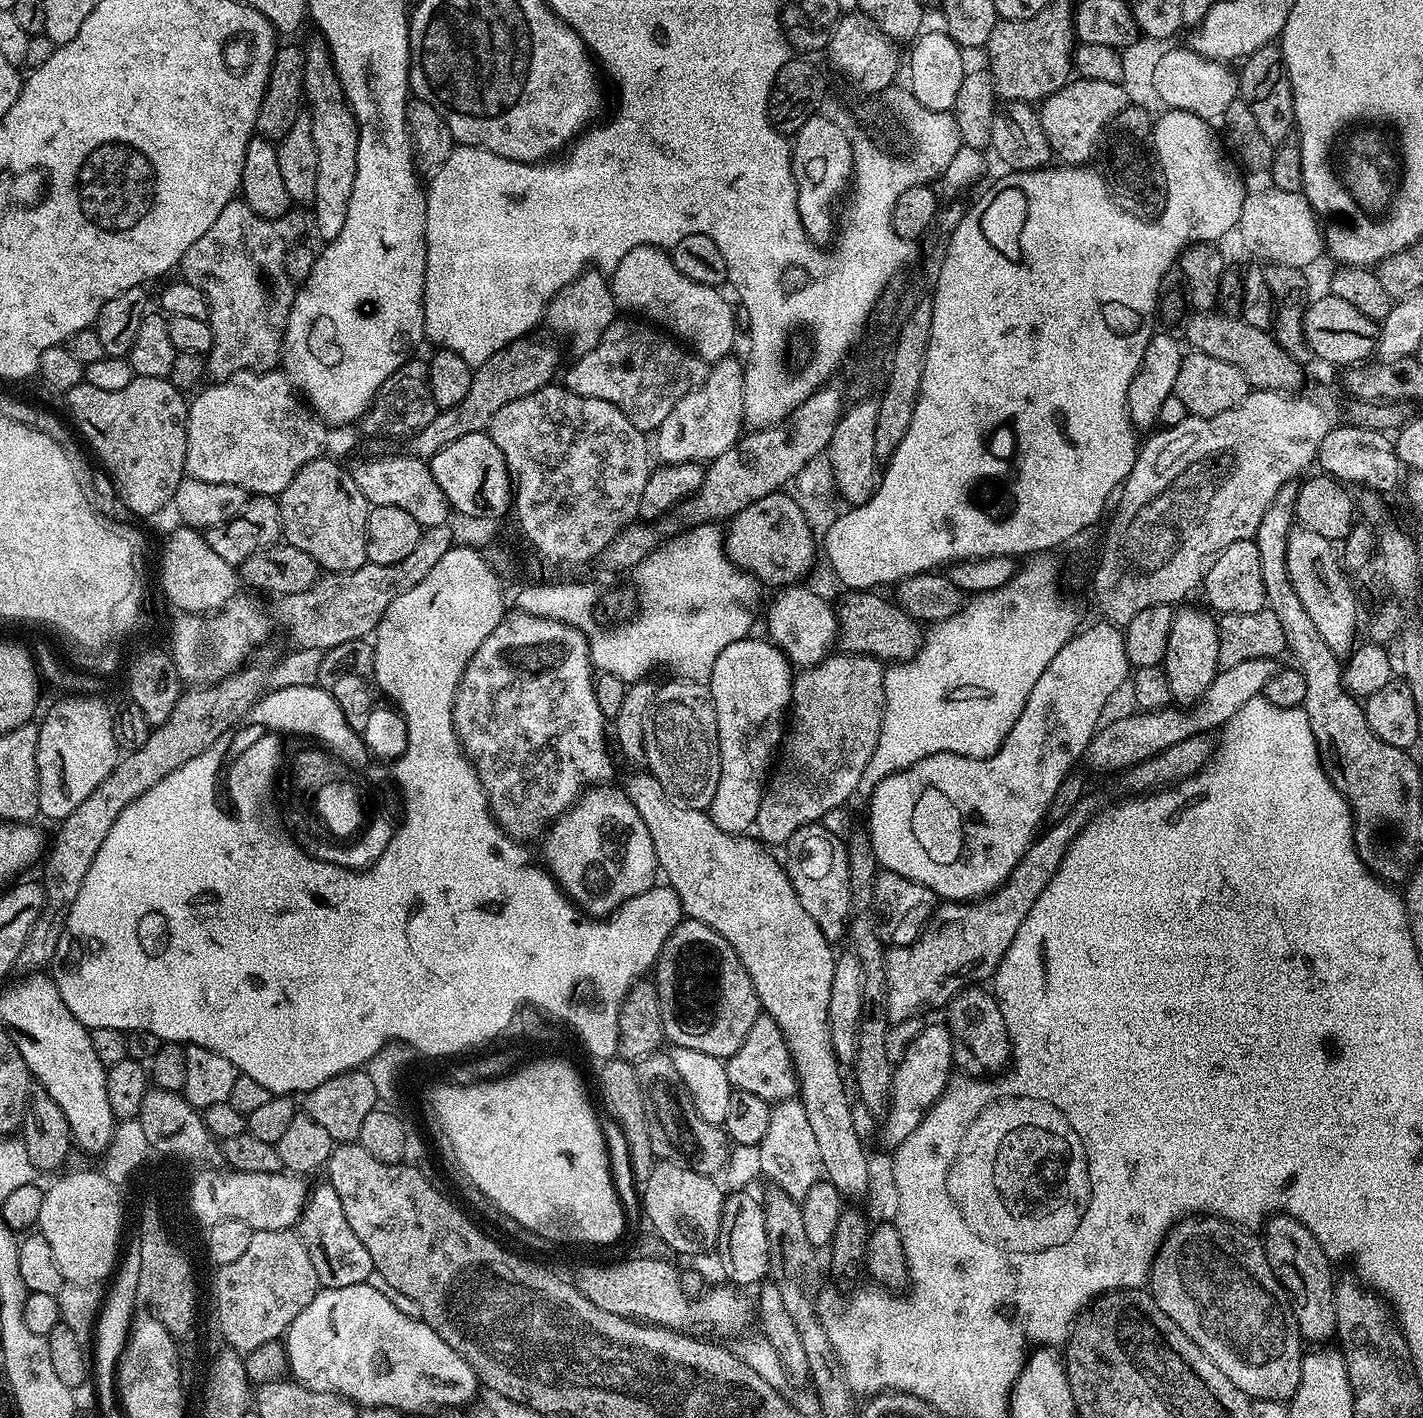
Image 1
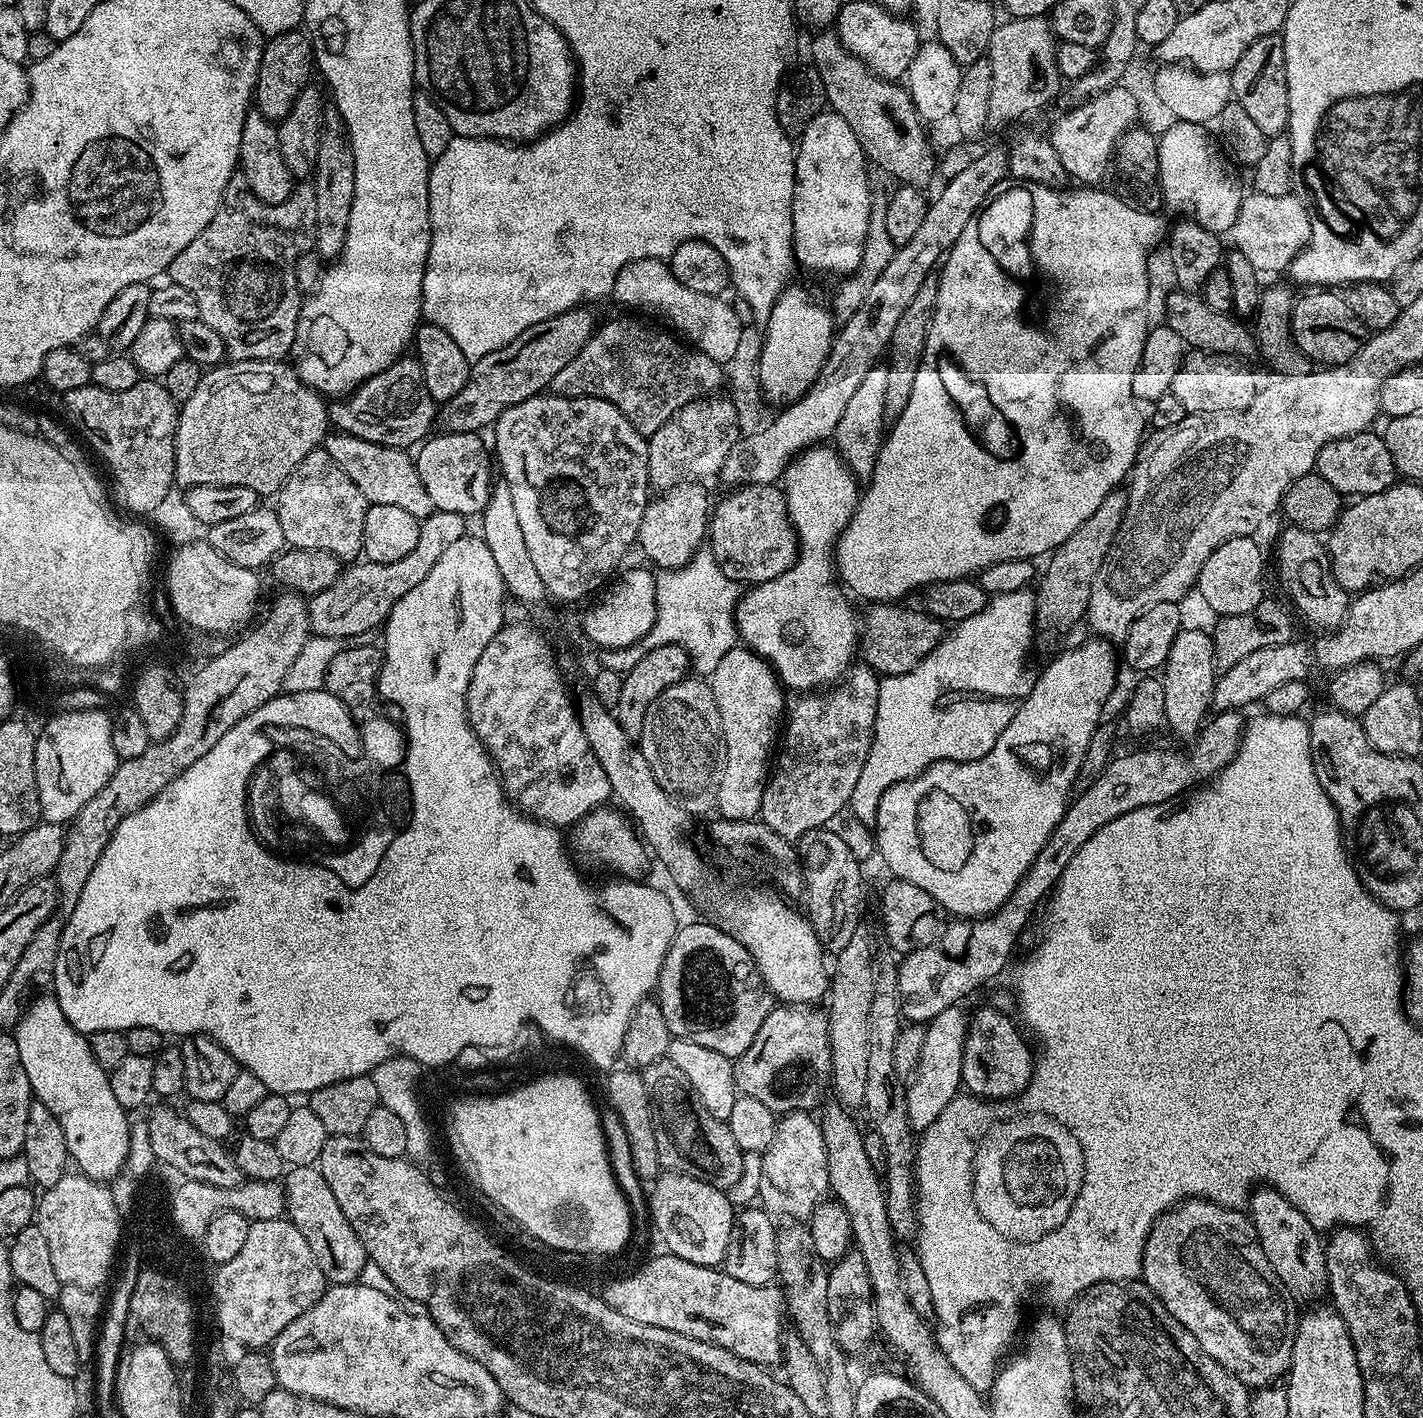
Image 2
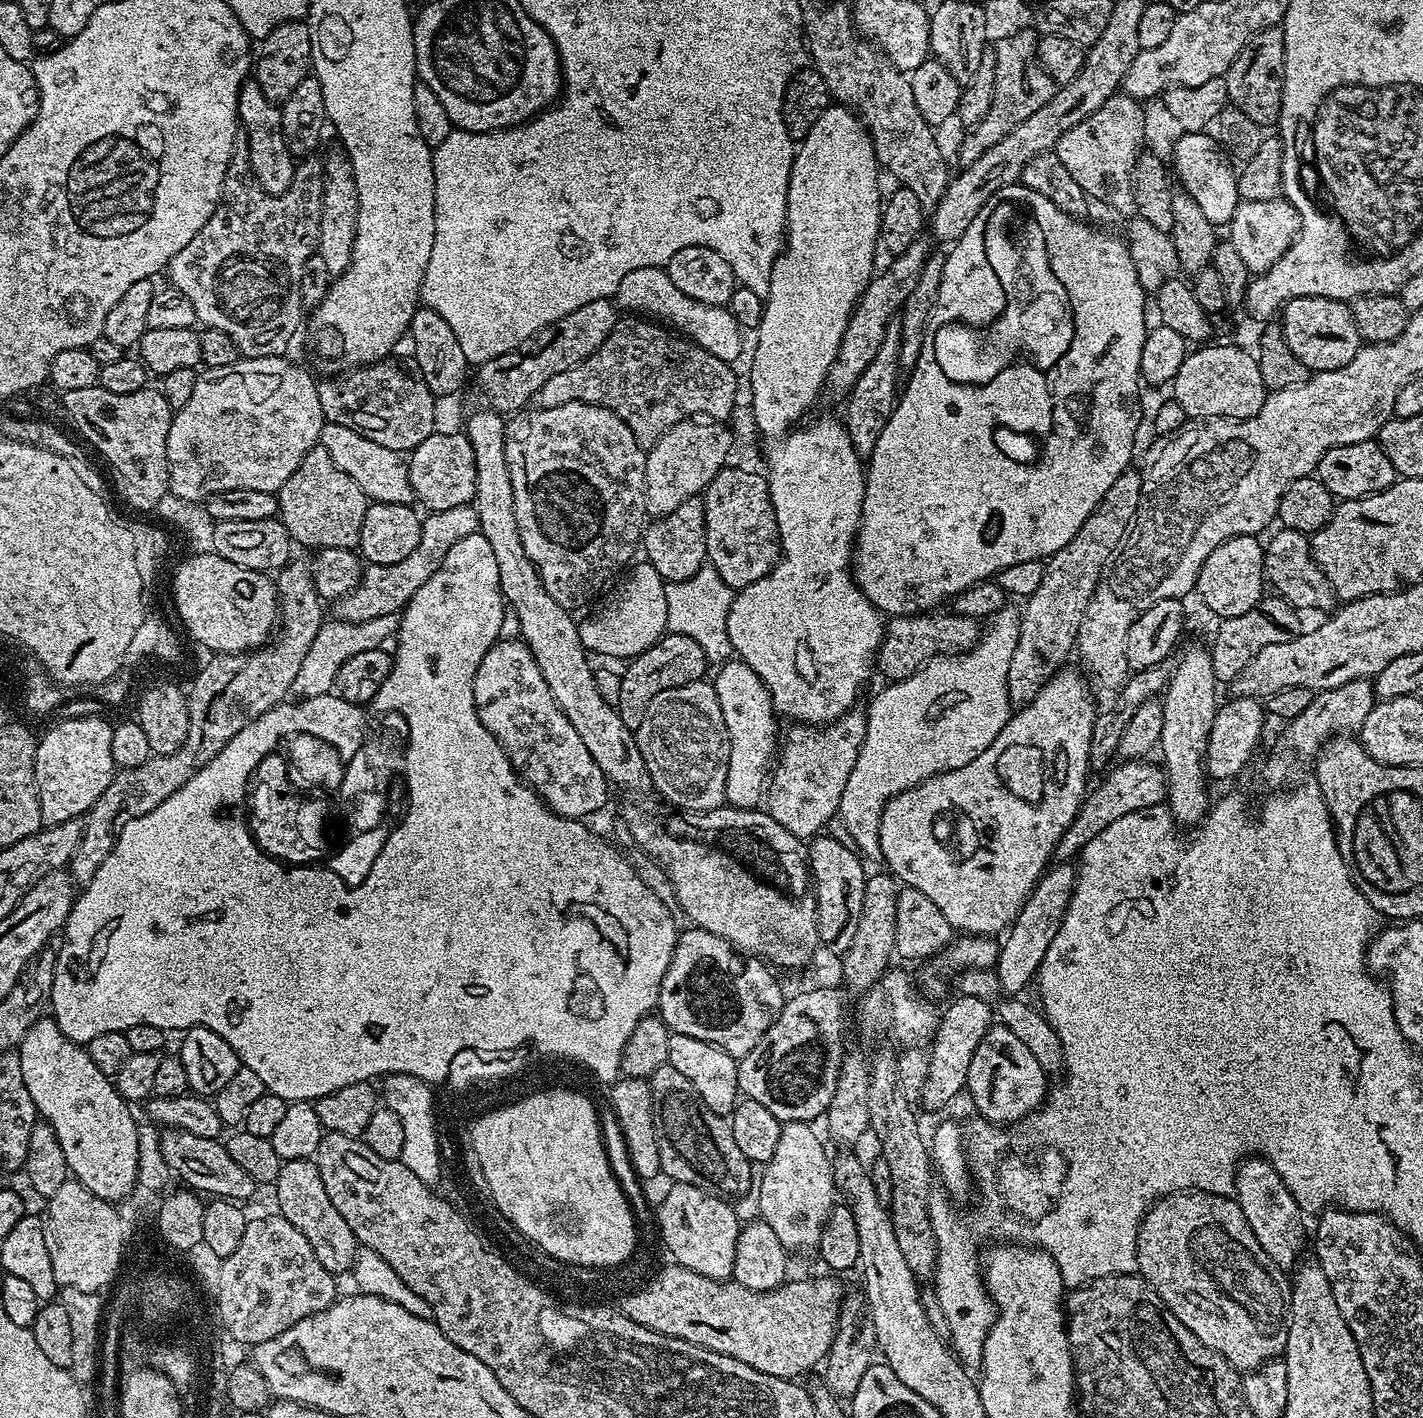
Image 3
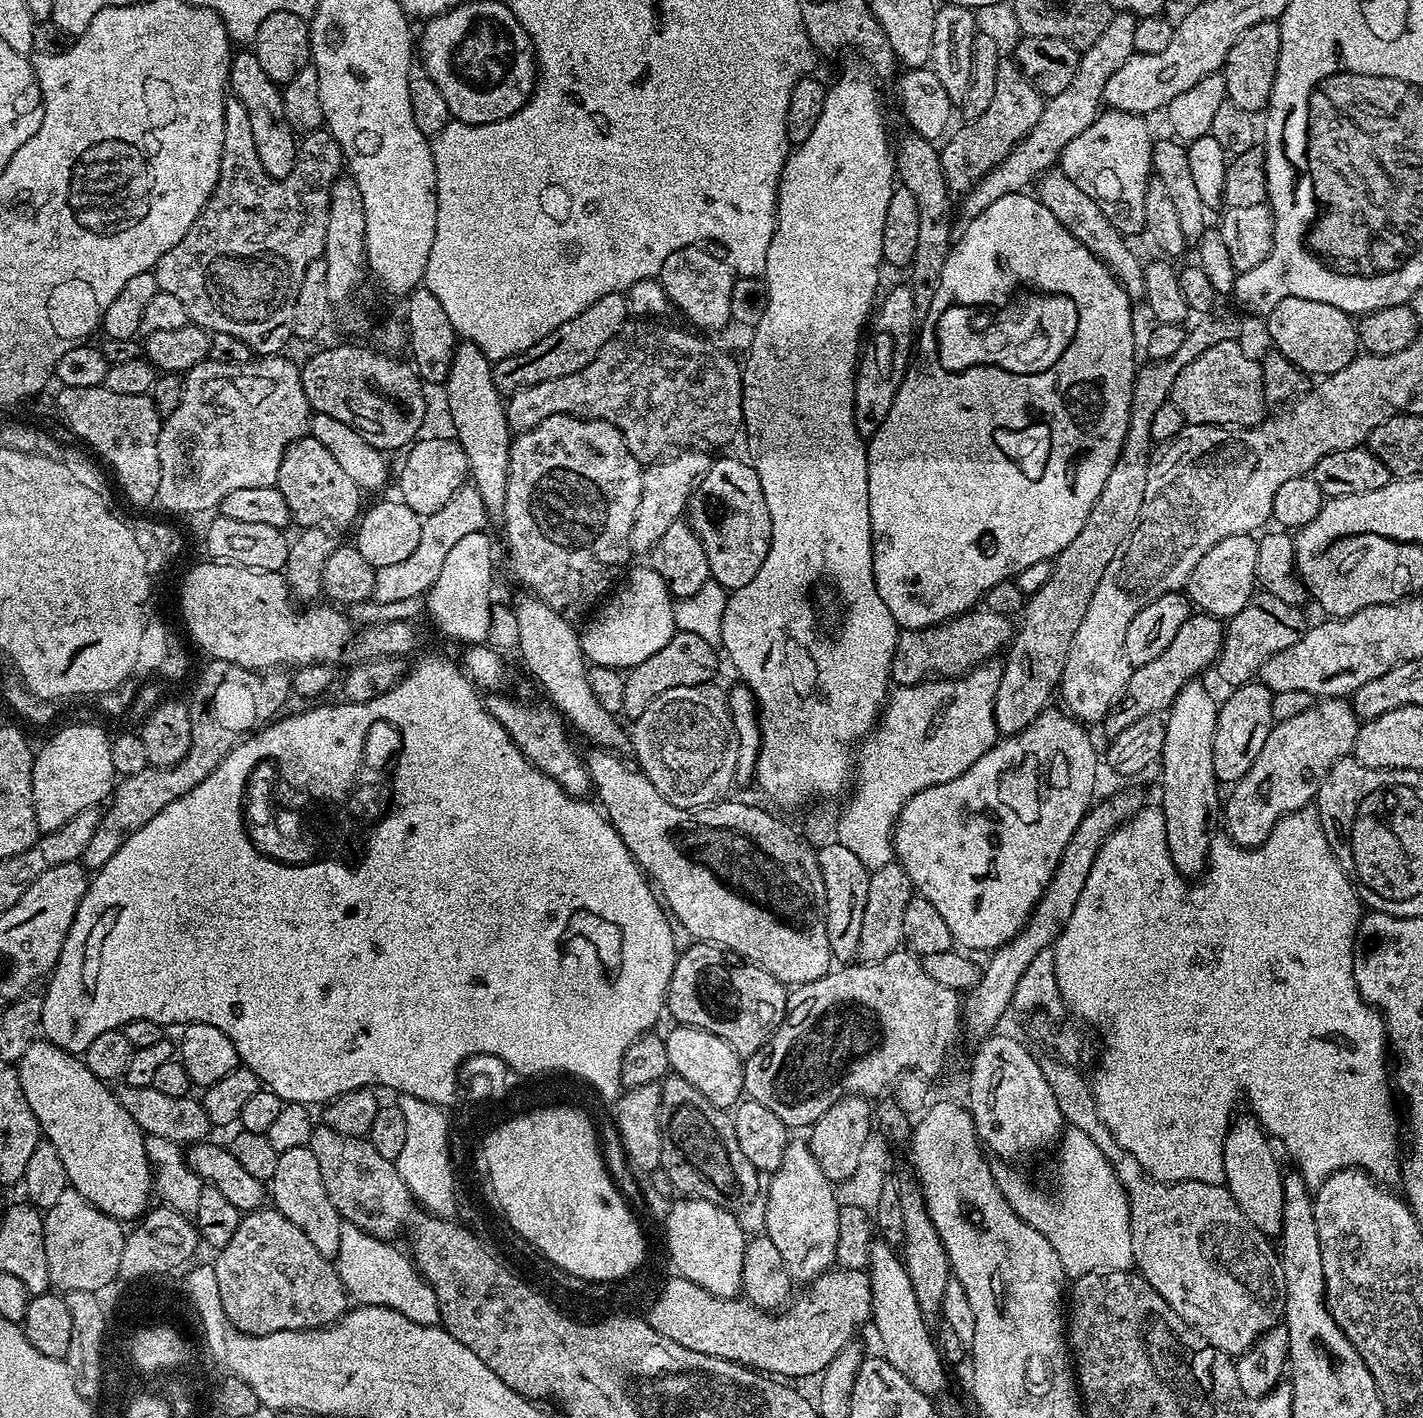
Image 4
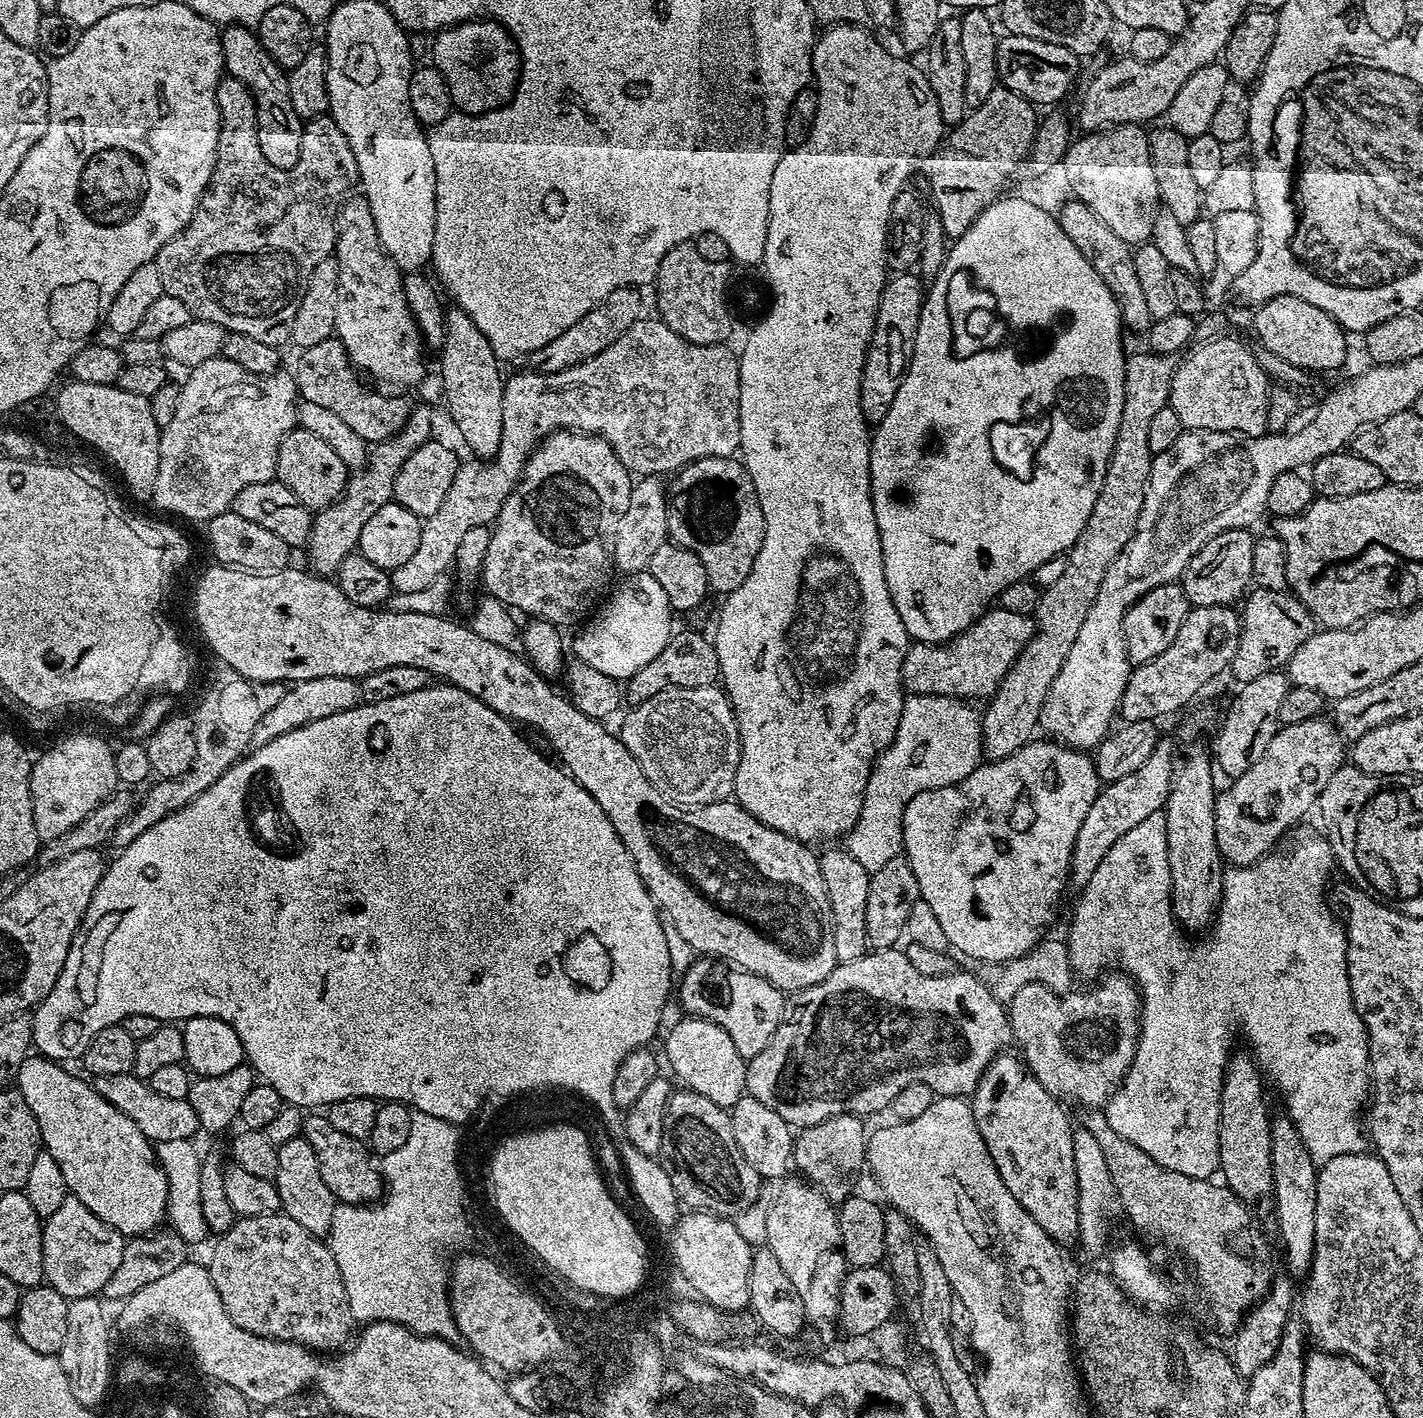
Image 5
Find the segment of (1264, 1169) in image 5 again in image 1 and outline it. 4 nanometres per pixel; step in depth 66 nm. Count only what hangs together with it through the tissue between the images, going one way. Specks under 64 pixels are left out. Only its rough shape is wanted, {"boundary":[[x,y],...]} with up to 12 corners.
{"boundary":[[1276,1214],[1264,1253],[1305,1341],[1336,1336],[1333,1261],[1302,1222]]}

